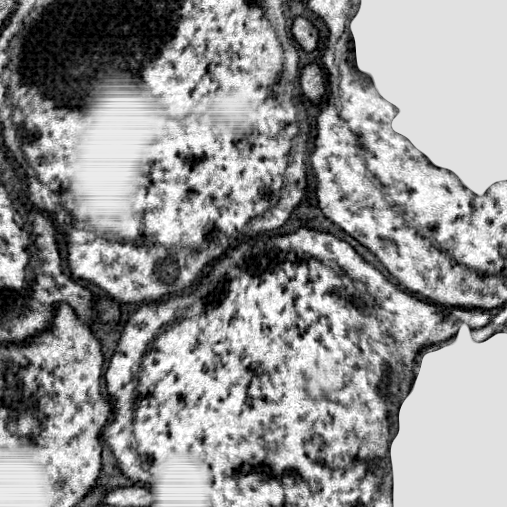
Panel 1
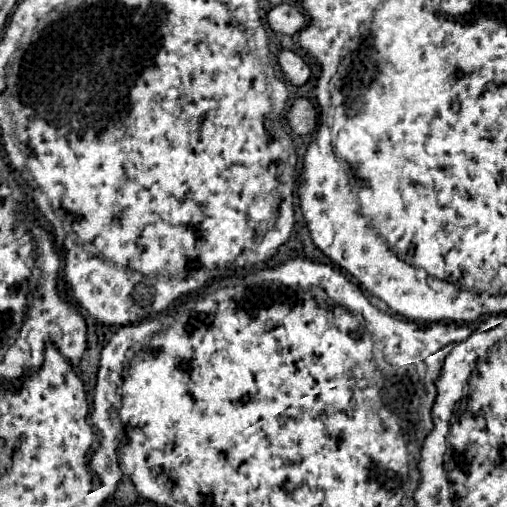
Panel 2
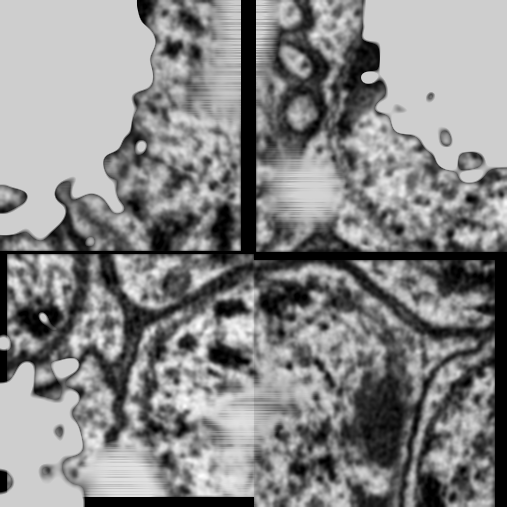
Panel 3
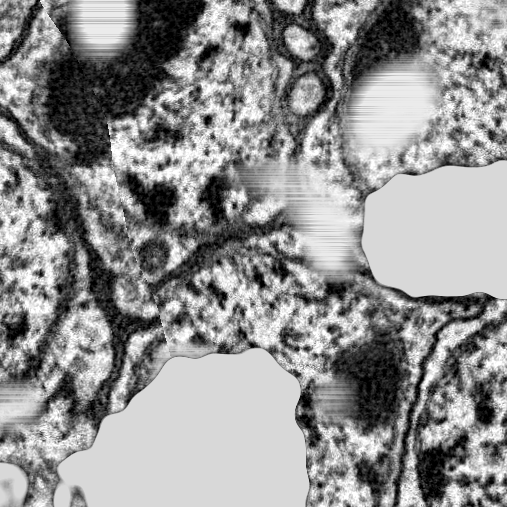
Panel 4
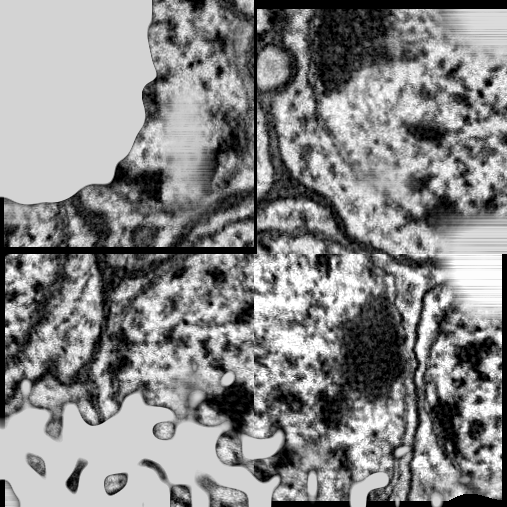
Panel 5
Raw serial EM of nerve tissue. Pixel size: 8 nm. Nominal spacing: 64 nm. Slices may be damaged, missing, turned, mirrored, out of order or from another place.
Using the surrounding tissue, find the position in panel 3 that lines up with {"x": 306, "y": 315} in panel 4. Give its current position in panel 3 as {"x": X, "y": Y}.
{"x": 327, "y": 336}

